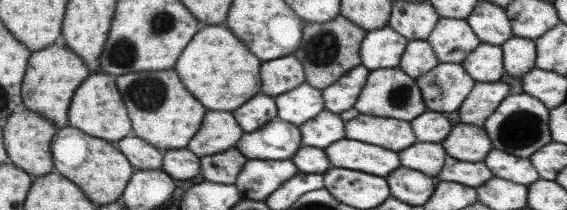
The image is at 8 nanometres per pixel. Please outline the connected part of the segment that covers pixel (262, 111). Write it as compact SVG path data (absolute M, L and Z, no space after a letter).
M257 94L251 100L247 100L243 106L239 106L233 116L243 132L259 130L265 122L275 118L275 104L273 97Z

